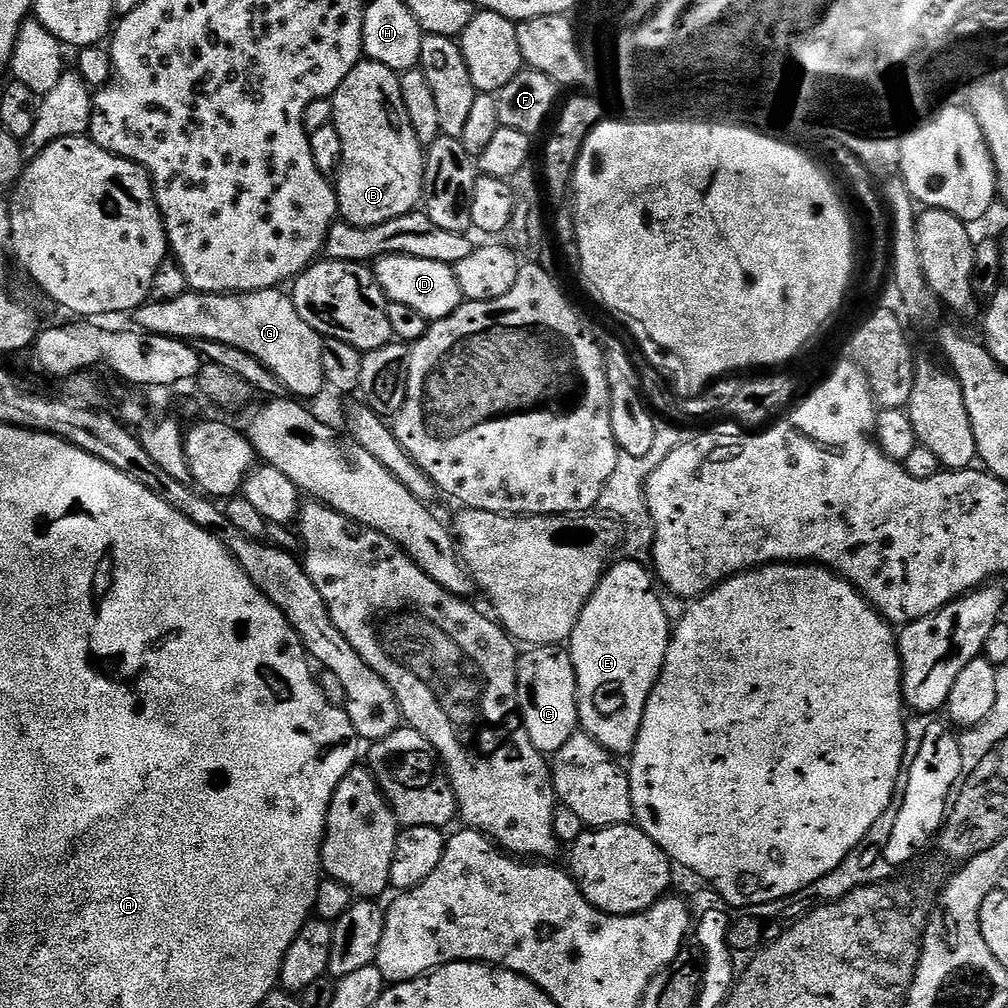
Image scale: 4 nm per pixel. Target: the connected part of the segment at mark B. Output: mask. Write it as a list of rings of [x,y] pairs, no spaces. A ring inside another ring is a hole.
[[[364,58],[346,74],[330,98],[332,123],[342,138],[342,162],[334,180],[336,207],[343,223],[378,226],[417,211],[424,194],[425,149],[406,114],[400,76]]]

